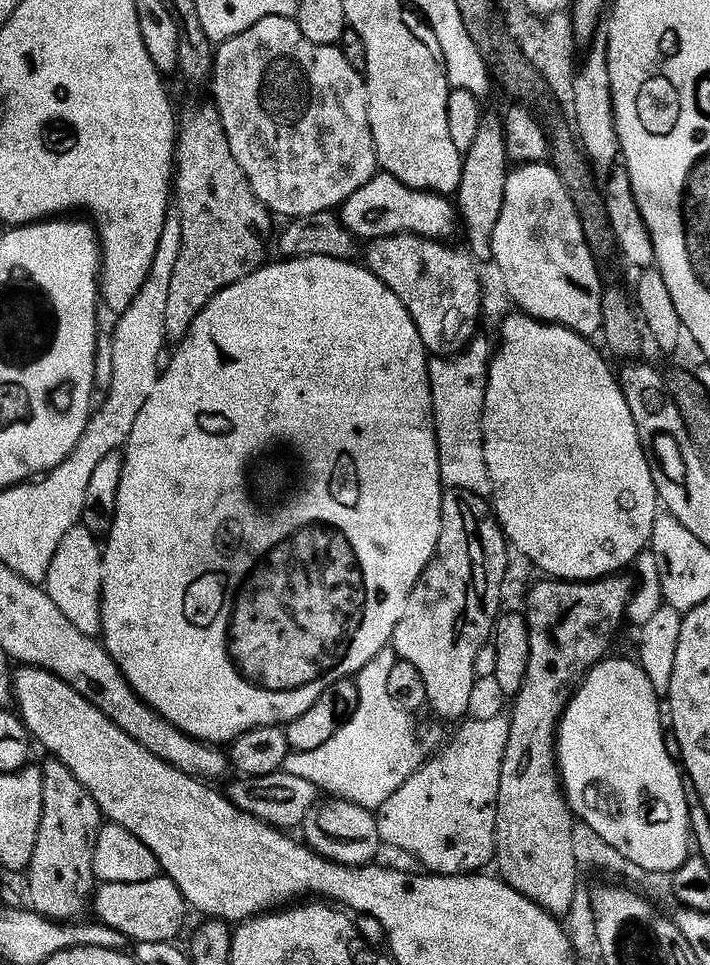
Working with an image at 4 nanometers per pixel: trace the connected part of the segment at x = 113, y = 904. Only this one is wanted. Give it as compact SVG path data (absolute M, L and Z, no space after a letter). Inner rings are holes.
M158 874L146 882L97 883L90 901L90 912L106 926L114 926L132 942L175 941L184 924L184 896L169 876Z

